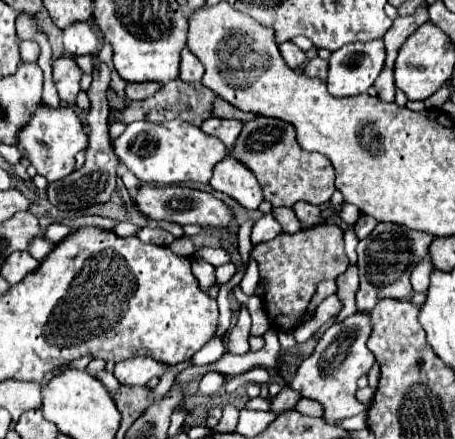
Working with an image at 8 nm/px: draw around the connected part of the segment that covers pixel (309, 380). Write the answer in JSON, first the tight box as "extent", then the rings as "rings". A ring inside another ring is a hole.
{"extent":[288,311,376,423],"rings":[[[356,311],[348,319],[336,321],[332,327],[328,327],[324,331],[314,353],[302,361],[298,373],[292,383],[288,385],[290,389],[298,391],[302,397],[320,401],[326,411],[324,419],[328,423],[338,421],[338,419],[346,419],[346,417],[354,417],[354,415],[366,411],[366,407],[360,401],[356,401],[354,393],[358,389],[356,381],[362,375],[368,375],[372,365],[376,363],[376,357],[366,347],[366,339],[370,339],[370,335],[372,335],[370,313]]]}

